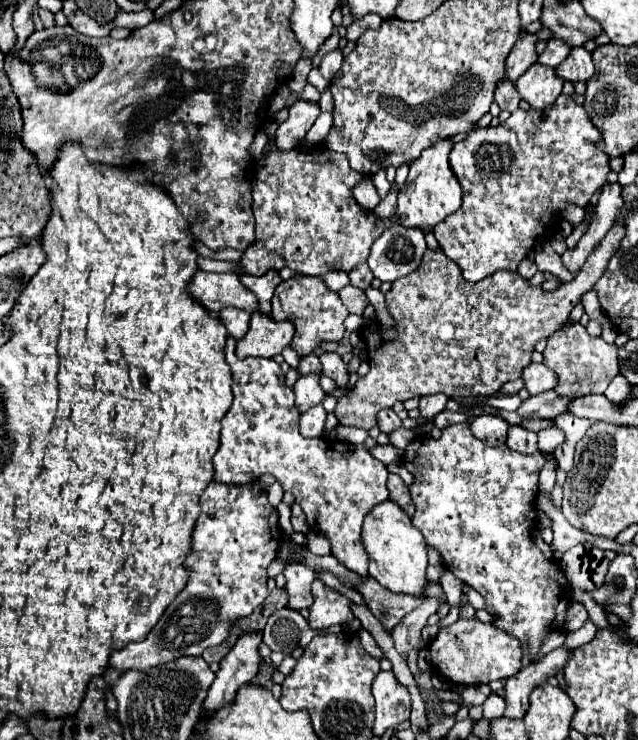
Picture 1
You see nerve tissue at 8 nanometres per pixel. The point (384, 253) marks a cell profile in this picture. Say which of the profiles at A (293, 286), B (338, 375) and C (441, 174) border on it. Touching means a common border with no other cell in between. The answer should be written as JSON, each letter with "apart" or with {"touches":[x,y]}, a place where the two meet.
{"A":"apart","B":"apart","C":{"touches":[412,226]}}

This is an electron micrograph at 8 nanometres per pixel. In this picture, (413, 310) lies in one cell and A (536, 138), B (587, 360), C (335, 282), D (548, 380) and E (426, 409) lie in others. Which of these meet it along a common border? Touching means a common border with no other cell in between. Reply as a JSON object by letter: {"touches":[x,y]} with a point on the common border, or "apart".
{"A":{"touches":[461,271]},"B":{"touches":[557,329]},"C":"apart","D":{"touches":[523,370]},"E":{"touches":[436,393]}}

